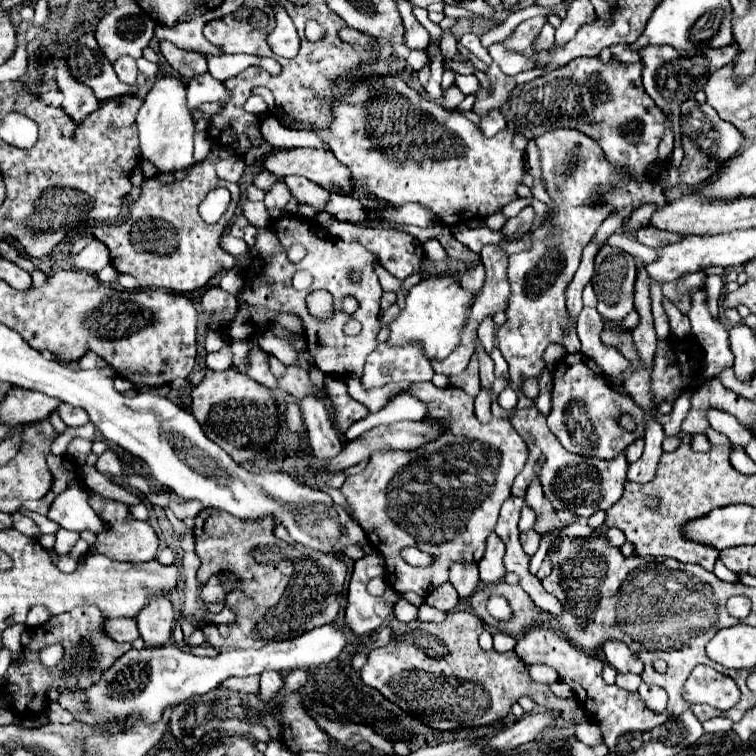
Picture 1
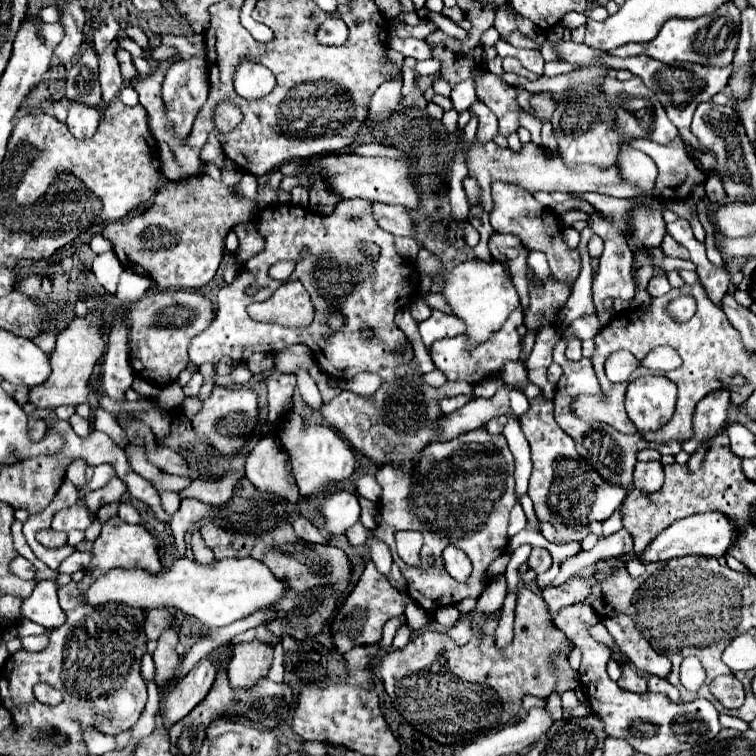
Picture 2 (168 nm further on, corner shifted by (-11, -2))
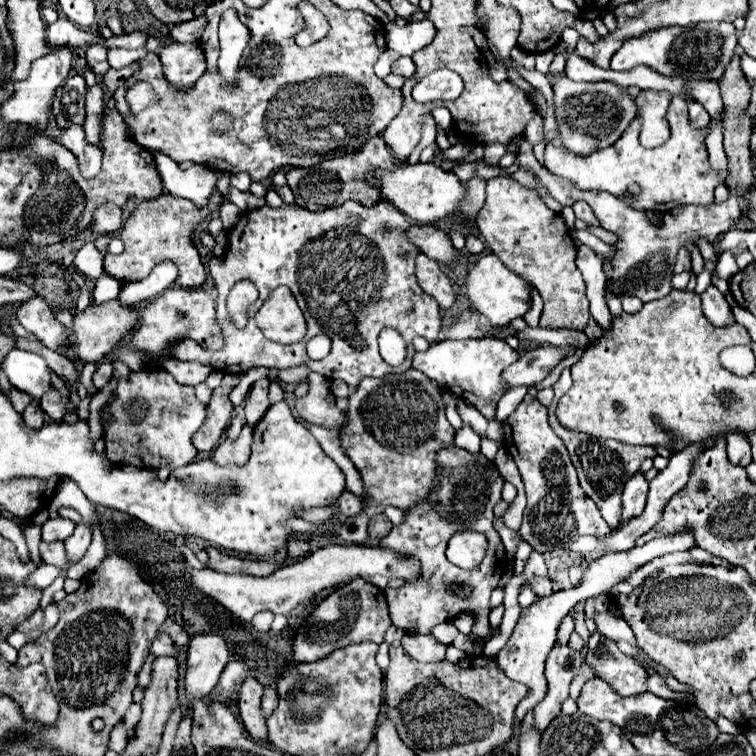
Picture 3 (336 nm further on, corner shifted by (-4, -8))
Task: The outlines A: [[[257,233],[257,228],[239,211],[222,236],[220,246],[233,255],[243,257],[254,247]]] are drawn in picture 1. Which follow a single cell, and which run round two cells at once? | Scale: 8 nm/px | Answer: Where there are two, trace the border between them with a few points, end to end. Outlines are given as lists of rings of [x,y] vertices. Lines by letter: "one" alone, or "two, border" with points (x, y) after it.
A: two, border (227, 232), (234, 237), (239, 237), (249, 249)

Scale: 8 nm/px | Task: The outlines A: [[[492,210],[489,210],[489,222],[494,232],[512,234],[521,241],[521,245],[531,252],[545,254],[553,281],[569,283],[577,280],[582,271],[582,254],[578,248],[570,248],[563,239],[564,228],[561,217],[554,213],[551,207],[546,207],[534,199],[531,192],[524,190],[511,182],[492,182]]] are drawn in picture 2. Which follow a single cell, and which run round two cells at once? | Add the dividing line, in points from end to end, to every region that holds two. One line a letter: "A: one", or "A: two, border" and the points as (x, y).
A: one

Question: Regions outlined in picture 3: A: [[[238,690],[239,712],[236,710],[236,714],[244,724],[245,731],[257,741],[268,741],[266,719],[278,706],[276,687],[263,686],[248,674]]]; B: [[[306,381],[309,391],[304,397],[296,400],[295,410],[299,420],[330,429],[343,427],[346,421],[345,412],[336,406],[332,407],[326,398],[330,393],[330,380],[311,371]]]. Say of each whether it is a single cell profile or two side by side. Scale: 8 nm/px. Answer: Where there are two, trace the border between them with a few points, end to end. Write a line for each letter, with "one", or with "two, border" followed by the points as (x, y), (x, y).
A: two, border (264, 686), (261, 694), (260, 712), (265, 719)
B: one

